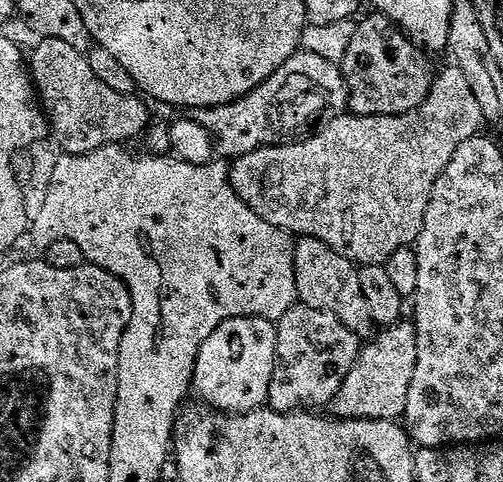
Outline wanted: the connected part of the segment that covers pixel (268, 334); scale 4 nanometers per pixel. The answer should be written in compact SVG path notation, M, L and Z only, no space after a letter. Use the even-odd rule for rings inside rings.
M234 318L221 325L201 344L201 352L197 356L195 365L195 381L193 394L196 394L202 405L213 410L221 410L224 414L248 414L251 410L258 410L268 405L269 384L275 375L277 359L276 323L264 318Z

